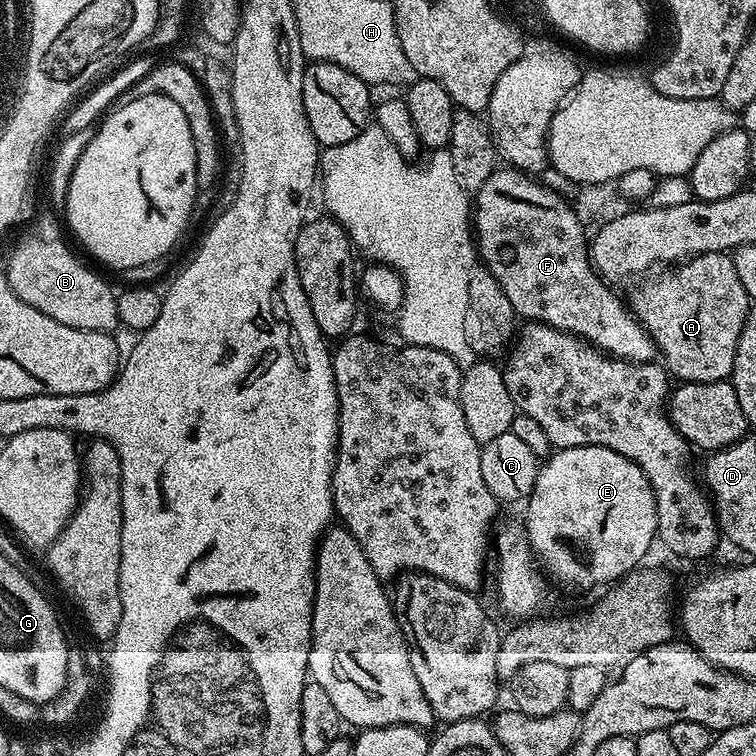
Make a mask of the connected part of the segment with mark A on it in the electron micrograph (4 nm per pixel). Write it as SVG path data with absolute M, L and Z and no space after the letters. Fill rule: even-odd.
M707 252L694 257L693 260L683 261L679 266L665 272L668 273L658 277L653 284L646 285L637 294L636 308L634 307L636 319L656 344L663 367L677 381L690 384L728 380L734 366L734 354L738 350L738 338L742 334L742 326L746 322L750 307L749 296L738 278L737 271L734 270L731 255Z

